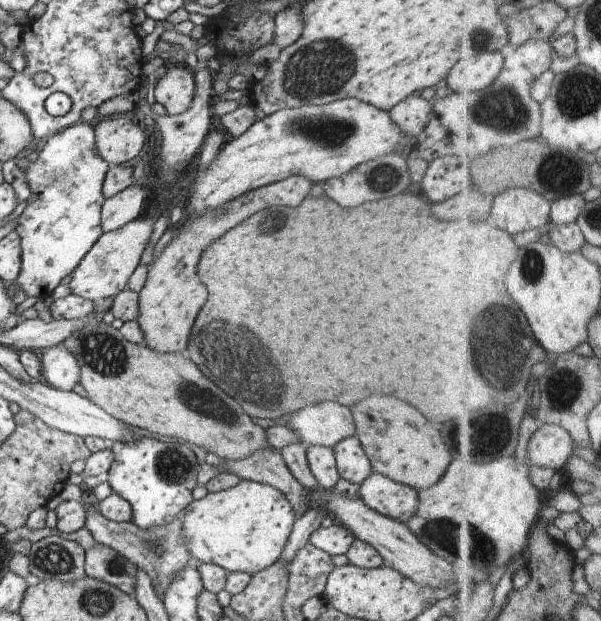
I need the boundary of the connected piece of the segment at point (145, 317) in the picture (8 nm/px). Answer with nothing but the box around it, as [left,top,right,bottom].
[137,176,313,354]

